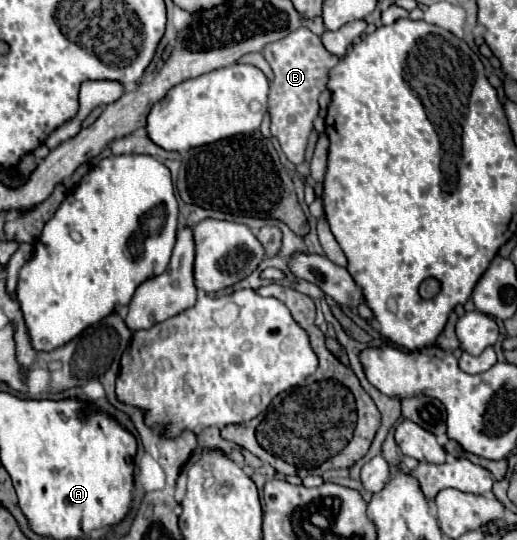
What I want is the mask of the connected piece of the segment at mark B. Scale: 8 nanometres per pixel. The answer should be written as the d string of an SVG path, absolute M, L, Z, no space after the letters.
M305 27L289 33L287 37L269 43L263 49L275 79L269 91L269 111L271 111L271 135L279 139L283 153L293 165L303 163L303 153L307 147L307 137L313 129L313 119L319 113L317 97L325 91L327 73L337 65L337 57L327 53L321 39Z

